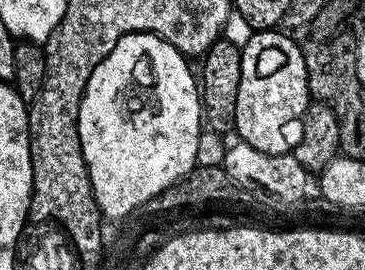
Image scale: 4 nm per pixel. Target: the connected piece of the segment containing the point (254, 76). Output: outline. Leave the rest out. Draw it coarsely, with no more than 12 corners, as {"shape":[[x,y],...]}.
{"shape":[[279,28],[242,46],[235,136],[270,155],[302,139],[304,51]]}

